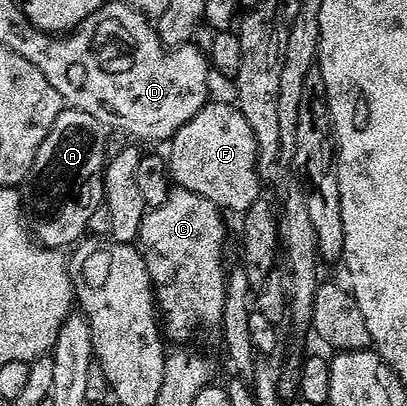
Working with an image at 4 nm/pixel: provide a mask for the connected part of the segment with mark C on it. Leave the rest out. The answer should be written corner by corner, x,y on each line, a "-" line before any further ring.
174,186
167,201
158,207
150,207
139,225
135,243
149,270
153,283
155,306
163,316
163,335
166,340
185,339
196,327
214,327
220,324
224,313
226,264
221,264
225,255
225,223
221,220
222,208
215,206
207,197

